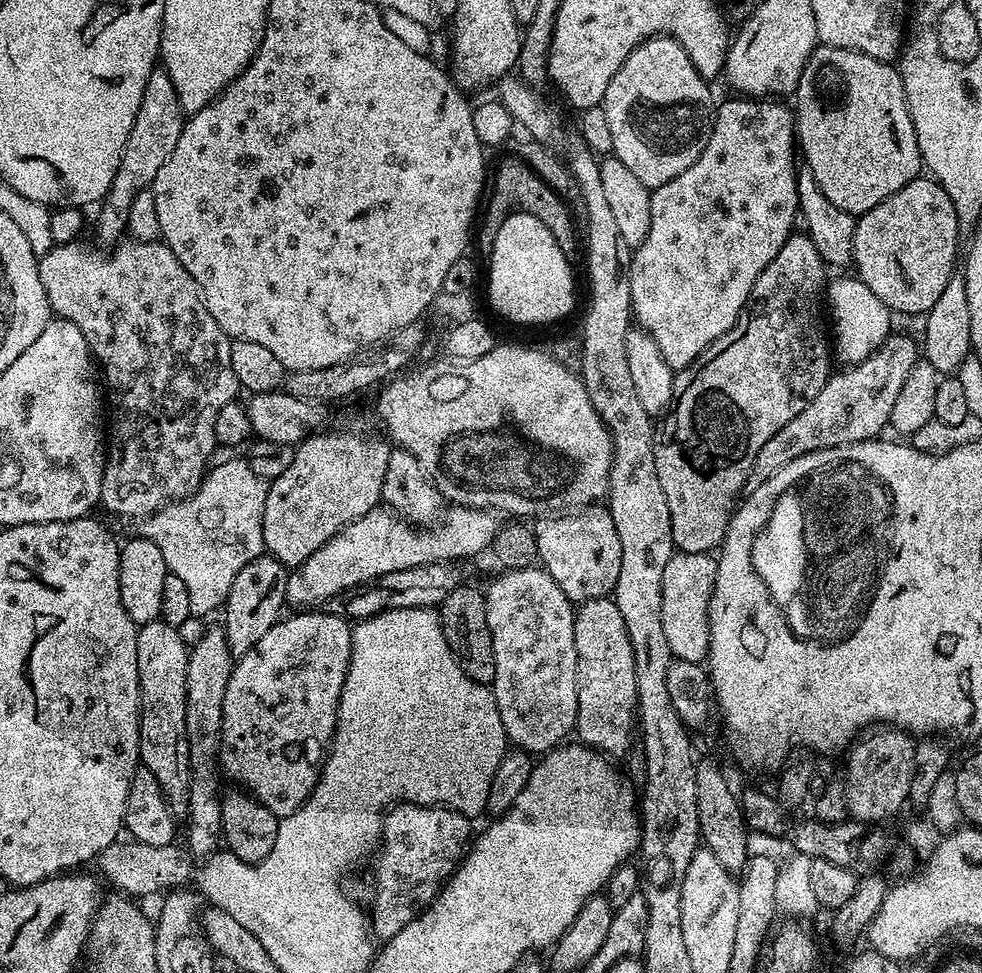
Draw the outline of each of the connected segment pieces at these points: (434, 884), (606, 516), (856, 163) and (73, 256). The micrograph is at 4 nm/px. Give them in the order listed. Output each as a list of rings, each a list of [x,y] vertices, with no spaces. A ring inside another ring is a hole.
[[[407,802],[397,803],[385,815],[382,839],[371,861],[370,932],[377,941],[394,938],[402,926],[415,920],[431,904],[466,851],[470,840],[468,823],[469,817],[452,808]]]
[[[588,506],[580,511],[584,512],[568,512],[565,516],[537,515],[534,523],[539,563],[573,602],[597,600],[599,596],[615,593],[618,574],[622,570],[622,542],[618,542],[618,530],[611,512],[604,506]]]
[[[827,46],[817,47],[802,70],[802,78],[796,87],[794,99],[796,99],[796,104],[794,103],[794,128],[798,133],[798,148],[802,153],[803,163],[804,160],[808,163],[805,164],[807,172],[814,174],[814,182],[822,190],[822,194],[826,194],[826,198],[830,198],[830,202],[834,202],[834,206],[838,206],[838,210],[846,210],[859,218],[874,206],[878,206],[878,202],[890,198],[890,194],[902,190],[902,186],[906,186],[921,175],[922,161],[914,134],[914,122],[910,118],[910,110],[906,106],[906,94],[900,81],[900,73],[889,61],[870,58],[866,54],[854,50],[842,50]]]
[[[132,240],[129,244],[124,243],[117,243],[109,251],[113,251],[109,256],[103,256],[100,252],[91,252],[90,249],[83,248],[83,243],[80,242],[56,244],[46,255],[39,257],[38,263],[42,286],[46,290],[53,313],[59,319],[74,322],[74,326],[78,326],[78,330],[82,330],[99,371],[102,373],[103,383],[106,385],[106,404],[110,409],[110,435],[106,440],[106,459],[100,504],[103,507],[108,507],[116,516],[143,518],[151,516],[165,504],[179,500],[199,488],[200,481],[204,479],[206,469],[210,464],[208,459],[211,458],[212,451],[217,451],[218,448],[216,443],[218,412],[222,410],[222,406],[231,404],[237,399],[236,392],[241,391],[241,386],[236,381],[234,366],[230,360],[232,340],[222,330],[222,326],[218,326],[218,322],[214,322],[204,301],[204,296],[200,292],[200,287],[194,282],[194,278],[190,278],[190,274],[182,266],[182,262],[178,262],[178,258],[174,258],[168,245],[163,242],[151,244],[148,240]]]

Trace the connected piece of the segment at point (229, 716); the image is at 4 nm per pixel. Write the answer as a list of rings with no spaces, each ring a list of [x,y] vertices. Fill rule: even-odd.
[[[300,610],[296,616],[285,615],[274,627],[266,630],[262,638],[258,638],[255,646],[245,656],[239,657],[233,663],[230,682],[226,686],[226,698],[222,702],[222,730],[220,731],[220,754],[218,764],[221,769],[228,771],[232,780],[240,780],[240,784],[250,793],[251,799],[257,800],[262,806],[266,806],[278,818],[289,816],[294,810],[304,805],[304,799],[311,794],[316,785],[316,777],[322,767],[322,761],[332,743],[332,736],[336,732],[336,711],[340,705],[340,695],[344,679],[348,673],[348,663],[352,657],[352,629],[349,621],[343,615],[331,616],[324,610]]]

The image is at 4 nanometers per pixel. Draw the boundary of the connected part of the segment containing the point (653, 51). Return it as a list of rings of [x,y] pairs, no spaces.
[[[653,36],[651,40],[642,41],[635,50],[626,58],[626,62],[622,62],[622,66],[618,70],[618,74],[614,74],[614,78],[610,78],[610,82],[606,86],[606,94],[602,101],[602,107],[606,114],[606,122],[610,122],[610,138],[612,139],[612,152],[622,162],[626,162],[626,166],[632,173],[634,178],[638,178],[638,182],[642,182],[650,190],[662,186],[666,182],[670,182],[674,178],[678,178],[678,174],[682,174],[682,170],[686,170],[700,157],[700,149],[702,147],[701,137],[696,137],[688,127],[693,124],[694,127],[703,129],[704,112],[700,109],[700,99],[703,98],[703,88],[706,88],[706,81],[698,74],[698,70],[694,66],[694,62],[690,62],[690,58],[686,54],[686,50],[682,50],[682,46],[677,40],[673,40],[671,36]]]

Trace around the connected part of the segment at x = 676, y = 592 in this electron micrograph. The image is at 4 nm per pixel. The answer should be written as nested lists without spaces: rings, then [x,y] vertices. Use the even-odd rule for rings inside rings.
[[[677,551],[666,562],[666,570],[662,574],[662,624],[666,630],[666,640],[670,642],[672,655],[677,660],[704,664],[708,655],[710,630],[708,629],[708,607],[716,581],[716,560],[706,552]]]

